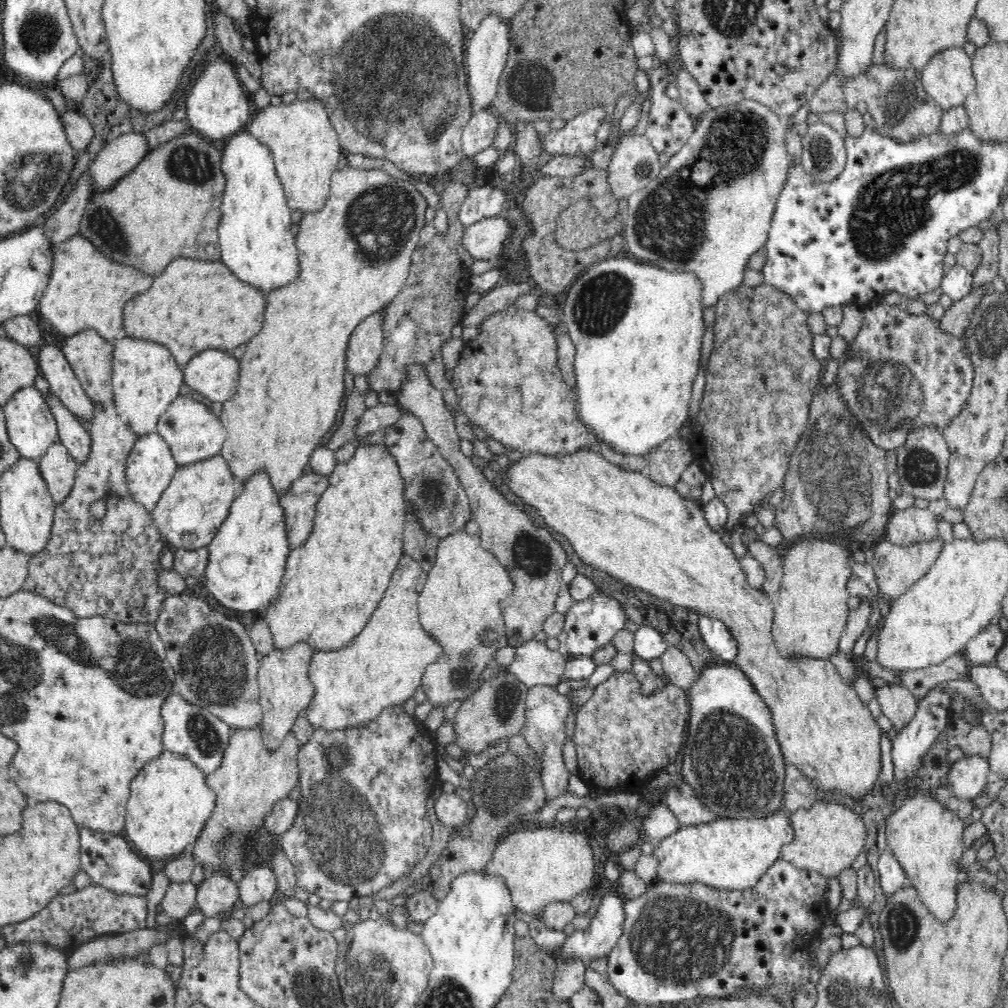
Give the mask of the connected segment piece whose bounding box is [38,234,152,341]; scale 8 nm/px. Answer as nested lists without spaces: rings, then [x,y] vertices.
[[[76,234],[56,246],[53,272],[38,306],[38,314],[63,335],[97,330],[107,341],[114,340],[124,326],[126,302],[150,288],[152,278],[142,276],[137,267],[120,263],[102,254],[87,238]]]

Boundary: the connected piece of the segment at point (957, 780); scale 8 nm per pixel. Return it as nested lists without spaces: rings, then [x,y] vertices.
[[[965,756],[951,765],[946,780],[956,798],[973,800],[991,780],[989,776],[993,775],[987,758]]]

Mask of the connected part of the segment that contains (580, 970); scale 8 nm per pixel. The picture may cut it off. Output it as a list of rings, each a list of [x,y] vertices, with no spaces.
[[[560,959],[554,977],[553,990],[561,998],[571,998],[575,991],[586,985],[585,970],[587,965],[574,960]]]

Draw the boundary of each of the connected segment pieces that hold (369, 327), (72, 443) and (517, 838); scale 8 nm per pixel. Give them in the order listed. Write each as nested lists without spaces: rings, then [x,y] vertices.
[[[381,313],[367,315],[350,334],[346,350],[345,368],[358,376],[370,374],[379,362],[384,346],[383,316]]]
[[[48,396],[49,407],[57,420],[59,442],[68,449],[70,455],[78,462],[86,462],[90,456],[91,436],[88,429],[61,404],[56,396]]]
[[[562,830],[515,831],[510,835],[505,835],[503,841],[498,843],[494,849],[492,858],[484,869],[489,874],[502,876],[506,880],[506,887],[510,890],[512,905],[516,912],[520,914],[538,915],[541,910],[554,902],[570,902],[574,896],[590,888],[594,880],[594,854],[590,850],[590,844],[586,836],[582,834],[572,834],[572,832],[562,832]]]

